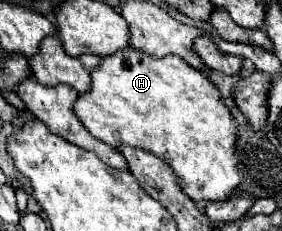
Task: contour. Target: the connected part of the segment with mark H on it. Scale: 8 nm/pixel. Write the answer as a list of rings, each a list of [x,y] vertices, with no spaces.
[[[134,48],[120,50],[120,54],[112,54],[102,58],[102,64],[92,72],[94,84],[88,94],[80,96],[74,104],[74,112],[80,122],[102,142],[118,148],[132,146],[152,152],[158,158],[166,158],[170,168],[180,178],[180,188],[194,202],[210,202],[210,200],[228,200],[232,192],[240,186],[242,174],[238,170],[236,156],[236,140],[238,140],[238,124],[224,104],[220,90],[210,84],[198,70],[192,66],[184,66],[180,58],[162,58],[154,60],[148,54],[140,54]]]

